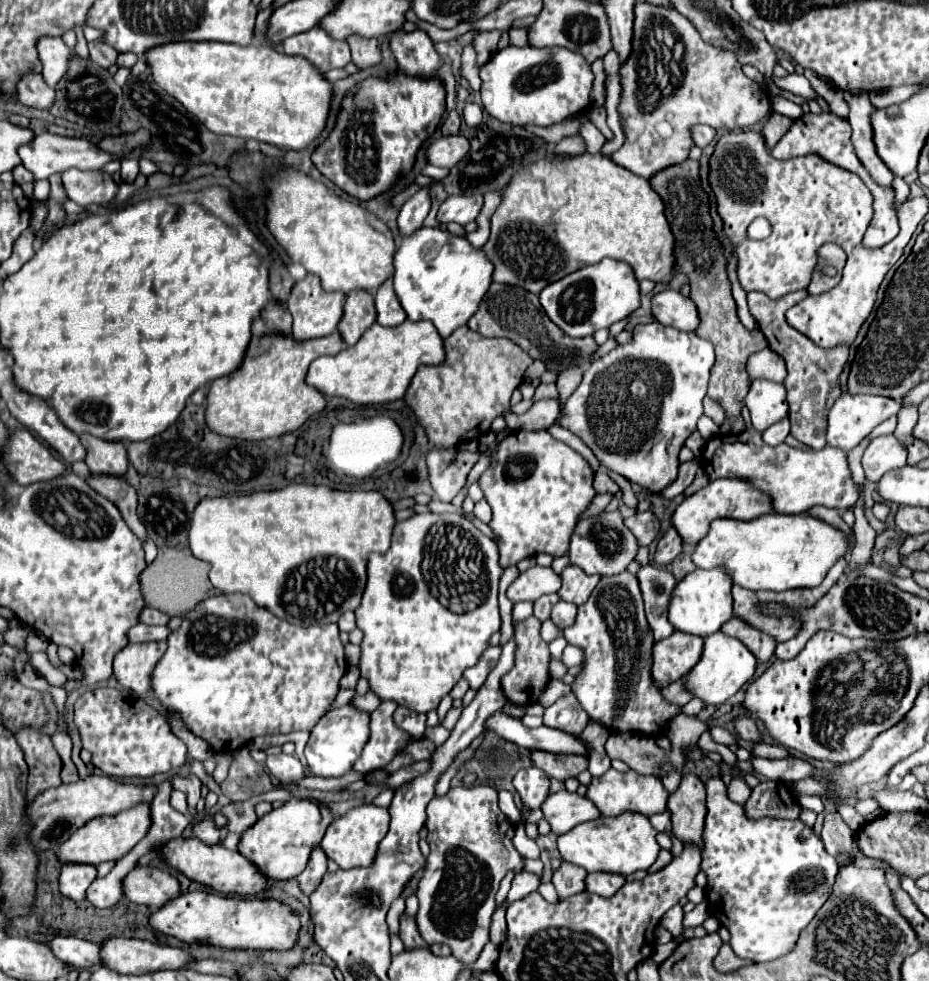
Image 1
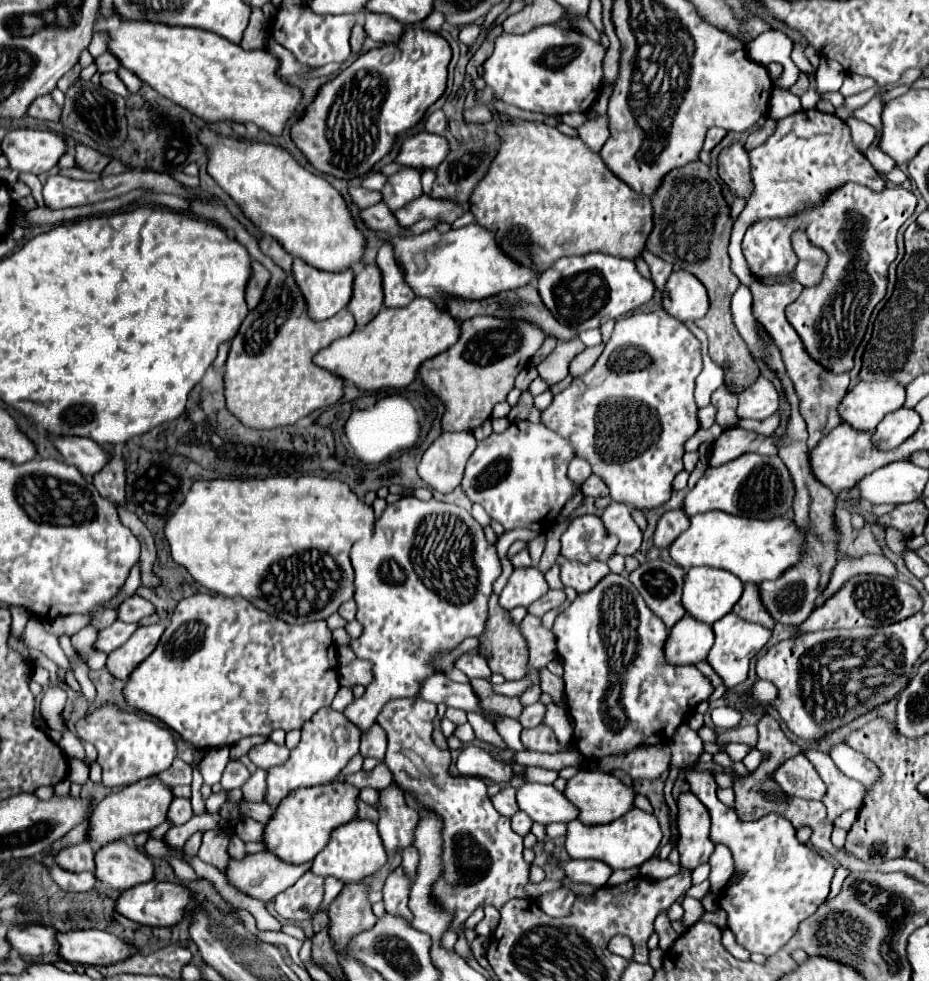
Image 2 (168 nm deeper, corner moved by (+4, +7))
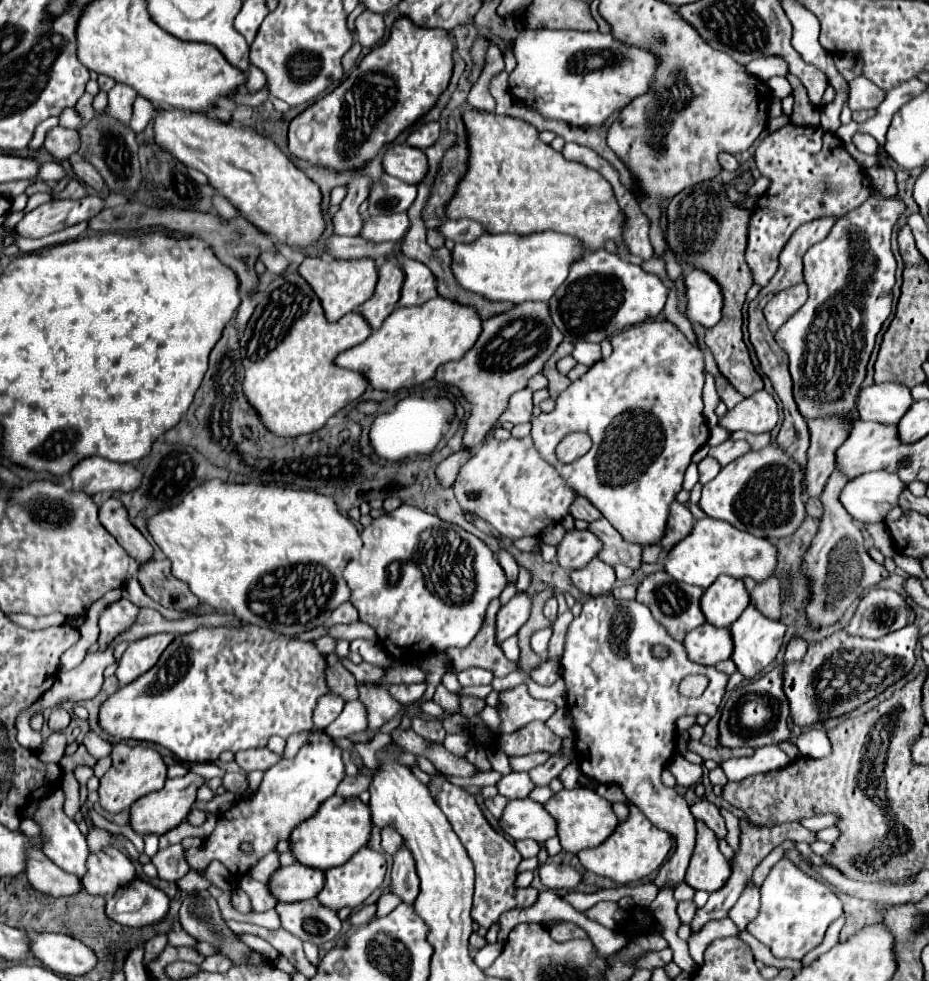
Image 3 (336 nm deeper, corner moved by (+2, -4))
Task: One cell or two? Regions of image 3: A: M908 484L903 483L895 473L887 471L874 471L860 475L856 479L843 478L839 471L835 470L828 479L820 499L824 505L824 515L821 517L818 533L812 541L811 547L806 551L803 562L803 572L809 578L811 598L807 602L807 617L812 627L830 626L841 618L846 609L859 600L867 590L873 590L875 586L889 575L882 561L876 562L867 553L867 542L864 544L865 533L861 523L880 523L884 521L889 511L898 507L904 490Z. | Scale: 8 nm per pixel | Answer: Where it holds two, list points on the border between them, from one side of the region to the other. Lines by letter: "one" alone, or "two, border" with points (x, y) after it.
A: two, border (848, 479), (839, 495), (839, 501), (852, 517), (861, 522)

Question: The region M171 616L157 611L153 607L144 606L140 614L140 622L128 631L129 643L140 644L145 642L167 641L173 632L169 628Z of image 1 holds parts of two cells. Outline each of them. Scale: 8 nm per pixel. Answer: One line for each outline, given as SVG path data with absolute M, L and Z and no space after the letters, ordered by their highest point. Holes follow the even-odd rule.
M144 606L143 611L140 614L140 622L145 623L146 625L158 625L158 626L167 626L170 622L171 616L163 613L162 611L157 611L153 607Z
M137 623L128 631L129 643L140 644L145 642L167 641L173 631L168 626L146 625Z

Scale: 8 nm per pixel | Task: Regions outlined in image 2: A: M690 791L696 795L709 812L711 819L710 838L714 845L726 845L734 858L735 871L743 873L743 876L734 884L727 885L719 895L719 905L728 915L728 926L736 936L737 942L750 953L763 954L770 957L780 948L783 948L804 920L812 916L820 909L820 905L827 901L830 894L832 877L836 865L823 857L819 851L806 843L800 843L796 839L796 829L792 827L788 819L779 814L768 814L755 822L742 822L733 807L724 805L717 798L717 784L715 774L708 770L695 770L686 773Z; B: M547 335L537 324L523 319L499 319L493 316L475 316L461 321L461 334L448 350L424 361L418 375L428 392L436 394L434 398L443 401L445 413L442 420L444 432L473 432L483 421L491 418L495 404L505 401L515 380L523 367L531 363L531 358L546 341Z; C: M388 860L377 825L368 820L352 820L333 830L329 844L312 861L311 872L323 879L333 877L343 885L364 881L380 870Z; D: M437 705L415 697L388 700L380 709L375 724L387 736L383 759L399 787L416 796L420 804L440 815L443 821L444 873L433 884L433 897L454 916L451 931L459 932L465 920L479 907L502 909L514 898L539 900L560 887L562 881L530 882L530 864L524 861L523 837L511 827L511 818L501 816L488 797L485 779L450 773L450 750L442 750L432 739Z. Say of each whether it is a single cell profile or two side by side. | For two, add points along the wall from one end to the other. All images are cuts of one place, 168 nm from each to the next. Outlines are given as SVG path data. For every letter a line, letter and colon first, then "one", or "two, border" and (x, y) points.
A: one
B: one
C: one
D: one

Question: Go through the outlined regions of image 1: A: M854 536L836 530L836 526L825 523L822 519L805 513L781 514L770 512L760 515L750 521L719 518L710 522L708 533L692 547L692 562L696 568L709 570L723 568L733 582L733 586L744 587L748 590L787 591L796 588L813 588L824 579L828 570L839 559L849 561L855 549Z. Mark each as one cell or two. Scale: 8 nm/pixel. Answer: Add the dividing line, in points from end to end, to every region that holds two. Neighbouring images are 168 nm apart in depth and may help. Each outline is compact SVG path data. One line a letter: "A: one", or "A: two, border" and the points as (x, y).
A: one

